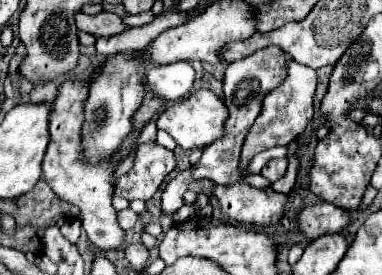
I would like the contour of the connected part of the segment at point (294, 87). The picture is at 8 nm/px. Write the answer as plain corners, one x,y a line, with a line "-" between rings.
291,59
287,61
285,81
263,99
263,109
261,109
257,121
253,123
251,131
245,137
243,151
241,151
241,173
245,173
245,167
255,153
265,151
269,147
277,147
277,145
289,145
303,133
303,129
309,125
309,121
313,117
315,85
317,85
317,75
311,67
299,65

